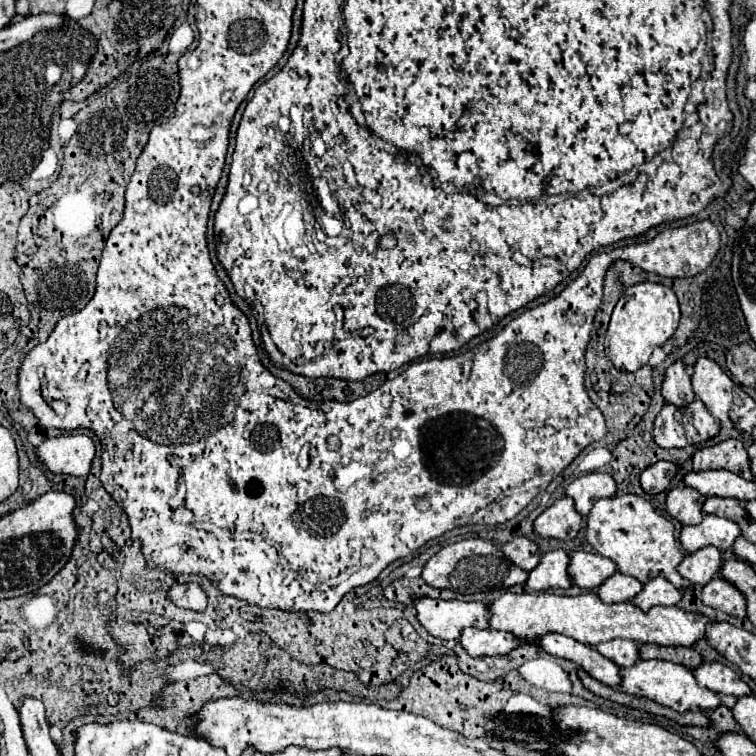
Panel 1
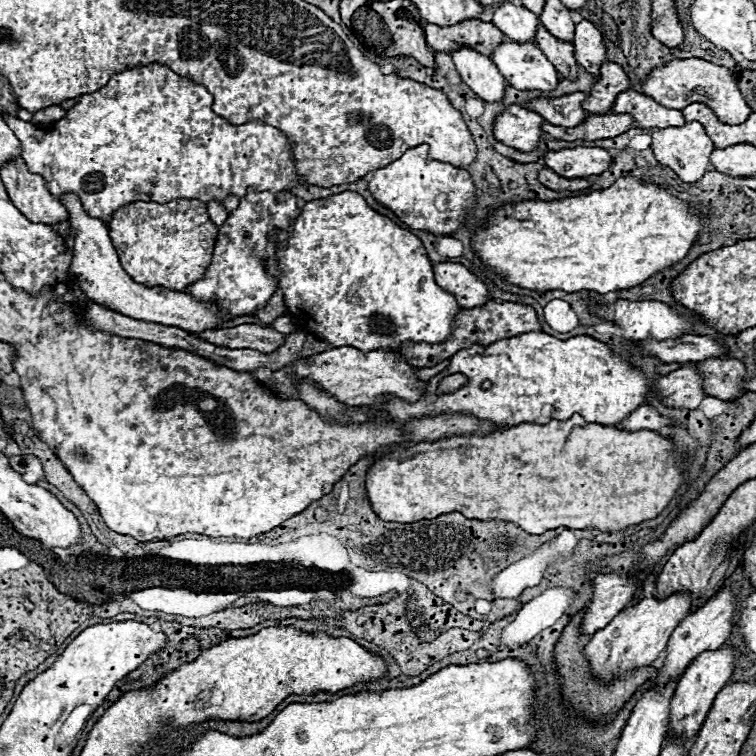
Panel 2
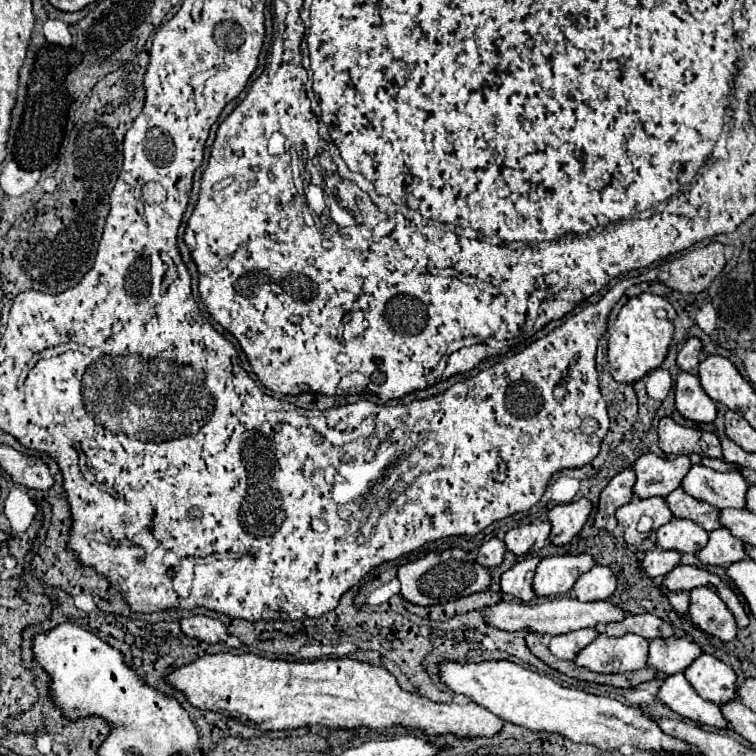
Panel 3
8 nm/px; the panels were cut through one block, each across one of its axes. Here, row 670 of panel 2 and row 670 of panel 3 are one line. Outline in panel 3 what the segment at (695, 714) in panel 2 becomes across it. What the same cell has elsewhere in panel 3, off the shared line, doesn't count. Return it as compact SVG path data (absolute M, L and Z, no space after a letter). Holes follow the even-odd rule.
M702 652L684 670L684 676L704 700L724 704L724 702L730 702L736 698L734 670L728 664L724 664L722 660L714 658L712 654Z

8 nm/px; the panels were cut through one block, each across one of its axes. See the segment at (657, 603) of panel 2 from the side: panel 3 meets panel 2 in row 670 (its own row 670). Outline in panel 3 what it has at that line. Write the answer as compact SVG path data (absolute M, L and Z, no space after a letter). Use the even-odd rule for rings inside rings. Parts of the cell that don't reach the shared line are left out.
M598 634L592 644L580 650L574 662L592 672L616 674L644 668L646 660L648 640L644 640L642 636L624 634L618 638L610 638L606 634Z

